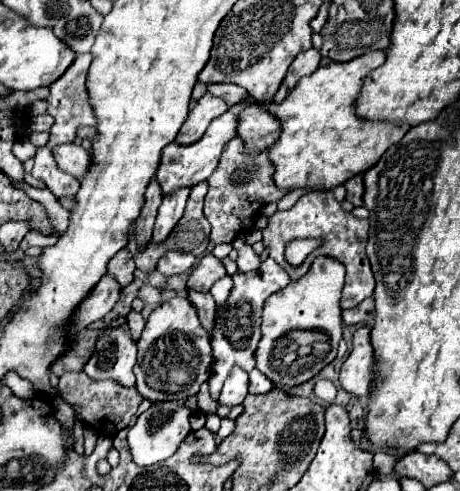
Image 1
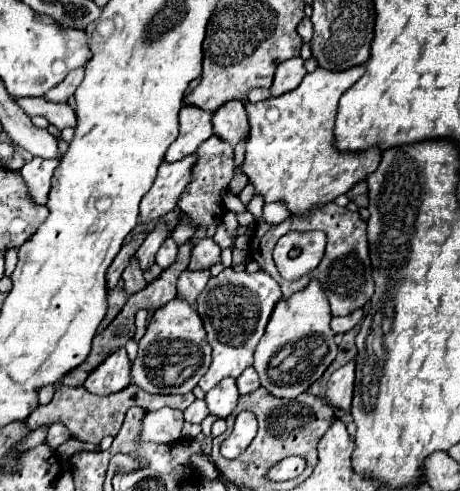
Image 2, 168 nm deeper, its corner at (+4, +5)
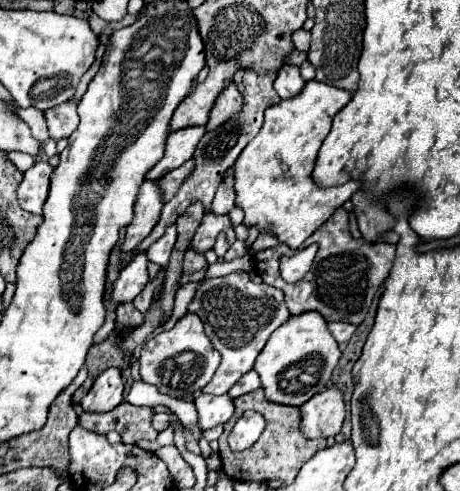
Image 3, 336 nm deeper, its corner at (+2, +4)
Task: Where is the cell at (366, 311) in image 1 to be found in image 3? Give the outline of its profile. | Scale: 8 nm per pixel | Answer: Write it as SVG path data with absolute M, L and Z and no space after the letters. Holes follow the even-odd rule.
M330 322L328 328L330 328L332 336L336 338L336 342L348 342L356 330L354 324L344 324L344 322Z

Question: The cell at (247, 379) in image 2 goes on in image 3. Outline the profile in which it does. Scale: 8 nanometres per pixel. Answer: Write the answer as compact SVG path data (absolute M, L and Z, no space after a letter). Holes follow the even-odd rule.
M252 370L252 372L246 372L232 388L230 388L230 396L232 398L238 398L238 396L242 396L242 394L248 394L248 392L254 392L254 390L258 390L260 388L260 376L258 376L258 372L256 370Z

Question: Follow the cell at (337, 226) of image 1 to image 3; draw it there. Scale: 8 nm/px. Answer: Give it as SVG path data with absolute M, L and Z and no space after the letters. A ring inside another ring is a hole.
M338 208L312 236L312 242L316 242L318 254L312 264L312 270L296 284L288 284L280 278L278 272L278 258L286 254L286 246L278 244L274 248L266 248L254 254L254 264L262 280L270 286L276 286L286 296L286 306L290 314L302 314L306 310L318 310L328 322L342 320L360 324L364 316L368 314L374 294L386 280L392 258L396 252L394 244L368 244L364 238L354 238L348 224L348 212L344 208Z

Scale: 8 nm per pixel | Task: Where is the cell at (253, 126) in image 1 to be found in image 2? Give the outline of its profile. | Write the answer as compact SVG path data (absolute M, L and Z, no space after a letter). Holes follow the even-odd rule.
M238 99L224 103L218 111L214 111L212 125L214 125L214 135L236 147L238 141L242 141L248 133L248 115L244 103Z

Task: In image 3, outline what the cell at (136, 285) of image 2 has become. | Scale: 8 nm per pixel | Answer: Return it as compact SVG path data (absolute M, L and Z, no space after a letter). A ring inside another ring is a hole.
M134 302L120 304L116 308L116 328L134 328L142 324L142 314L136 310Z

